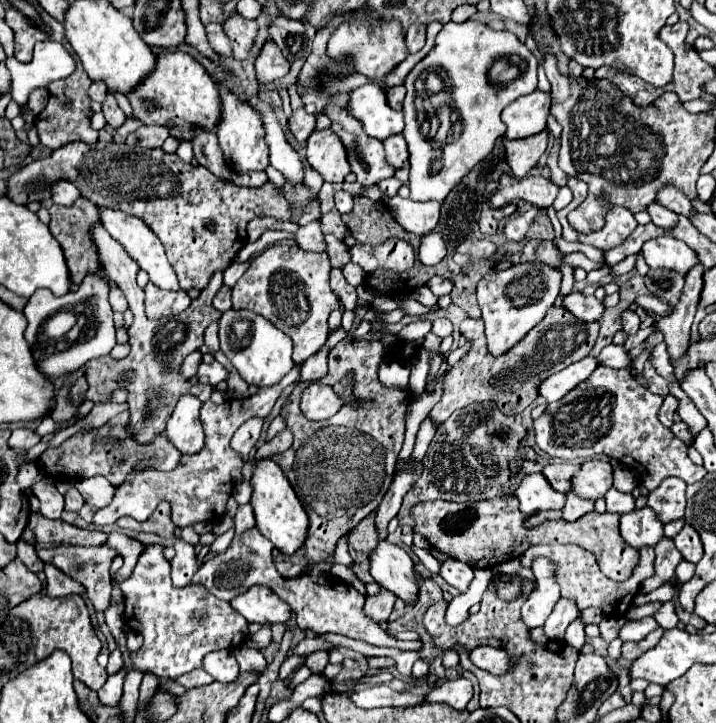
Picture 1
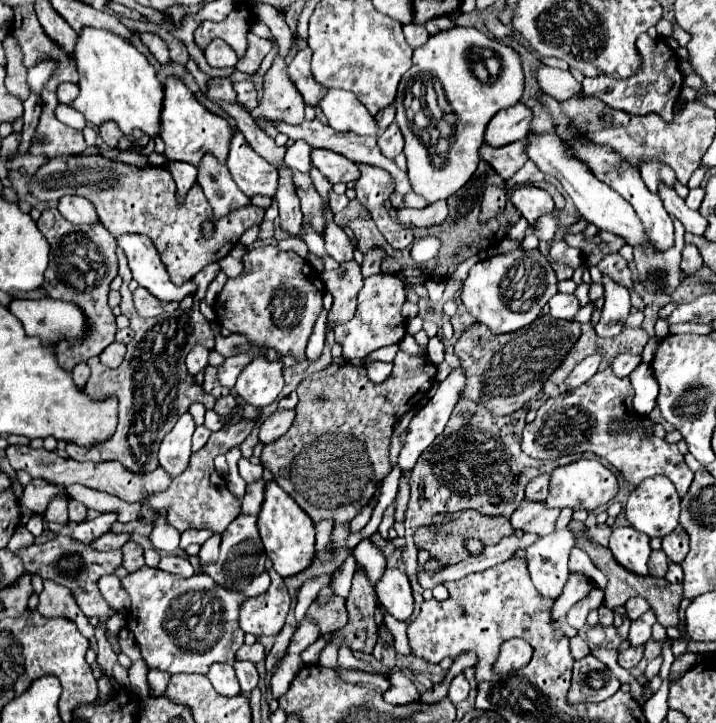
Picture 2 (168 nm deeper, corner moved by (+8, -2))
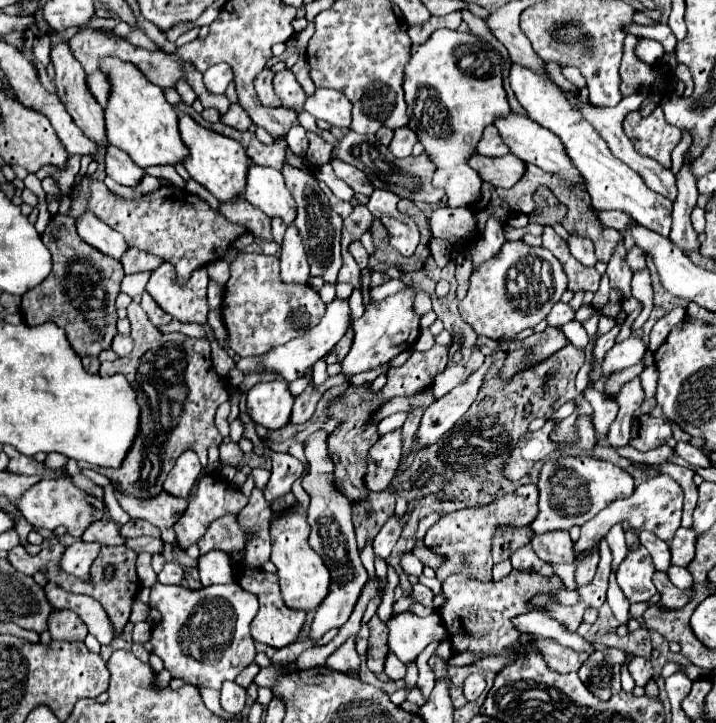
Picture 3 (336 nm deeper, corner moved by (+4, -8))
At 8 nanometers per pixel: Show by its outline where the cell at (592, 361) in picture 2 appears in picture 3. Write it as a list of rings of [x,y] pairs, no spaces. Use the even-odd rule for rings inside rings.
[[[628,337],[622,343],[616,343],[602,359],[602,375],[612,375],[616,371],[622,371],[630,365],[636,365],[642,361],[642,355],[646,351],[646,345],[638,337]]]

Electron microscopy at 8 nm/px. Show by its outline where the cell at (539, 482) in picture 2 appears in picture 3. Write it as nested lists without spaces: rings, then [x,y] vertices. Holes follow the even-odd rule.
[[[522,485],[514,493],[496,499],[488,507],[470,507],[442,515],[424,535],[424,543],[444,557],[444,565],[436,571],[436,579],[444,581],[452,573],[466,573],[476,581],[492,579],[492,555],[490,539],[498,525],[528,525],[538,515],[538,489],[536,485]]]

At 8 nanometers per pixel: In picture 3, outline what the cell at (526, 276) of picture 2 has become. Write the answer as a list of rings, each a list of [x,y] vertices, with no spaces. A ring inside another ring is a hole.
[[[506,241],[496,257],[482,263],[470,275],[466,297],[458,303],[462,319],[478,335],[492,339],[510,339],[528,327],[536,327],[548,317],[552,307],[566,291],[566,273],[560,261],[544,247],[530,247],[522,241]],[[514,269],[514,279],[510,273]],[[508,277],[508,281],[506,281]]]

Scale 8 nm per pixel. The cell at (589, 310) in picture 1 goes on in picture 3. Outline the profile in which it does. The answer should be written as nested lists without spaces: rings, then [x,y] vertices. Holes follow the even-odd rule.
[[[558,301],[558,305],[554,305],[554,309],[552,309],[552,313],[546,317],[546,321],[548,321],[548,325],[554,325],[554,327],[562,327],[564,323],[568,323],[568,321],[572,321],[574,319],[574,309],[568,305],[568,303],[562,303],[562,301]]]

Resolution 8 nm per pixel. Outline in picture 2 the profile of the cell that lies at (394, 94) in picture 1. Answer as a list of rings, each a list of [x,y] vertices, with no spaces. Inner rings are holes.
[[[390,105],[390,107],[382,109],[382,111],[376,115],[376,121],[378,121],[378,129],[384,131],[384,129],[394,121],[394,107]]]

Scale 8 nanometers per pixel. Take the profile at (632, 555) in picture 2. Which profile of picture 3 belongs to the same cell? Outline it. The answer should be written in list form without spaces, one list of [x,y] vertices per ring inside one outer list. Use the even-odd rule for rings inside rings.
[[[642,545],[628,549],[624,561],[618,565],[616,581],[630,603],[650,601],[652,595],[656,595],[656,587],[652,583],[654,571],[652,557]]]

